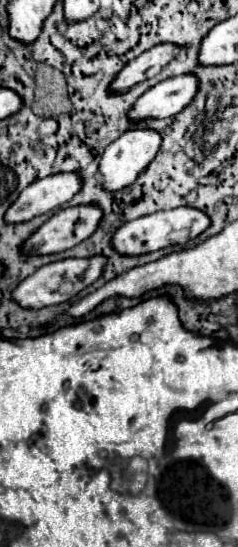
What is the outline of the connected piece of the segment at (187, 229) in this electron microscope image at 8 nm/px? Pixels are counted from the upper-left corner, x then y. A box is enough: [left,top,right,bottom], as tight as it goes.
[113,207,211,255]

